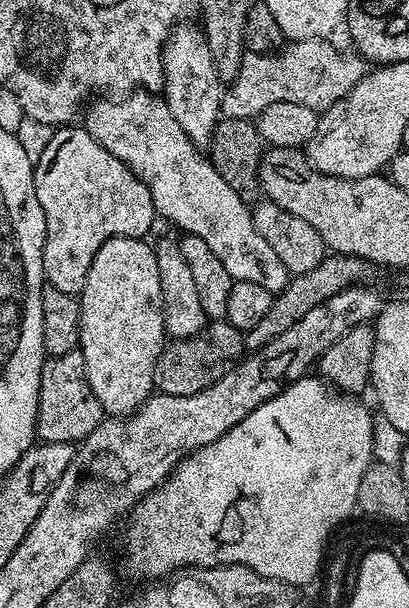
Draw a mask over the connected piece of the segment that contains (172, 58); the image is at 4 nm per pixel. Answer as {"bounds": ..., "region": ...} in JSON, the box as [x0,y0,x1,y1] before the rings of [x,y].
{"bounds":[161,29,220,150],"region":[[[196,29],[180,36],[176,35],[169,37],[161,56],[162,89],[164,88],[162,98],[196,148],[206,150],[209,149],[220,118],[220,72],[203,31]]]}

